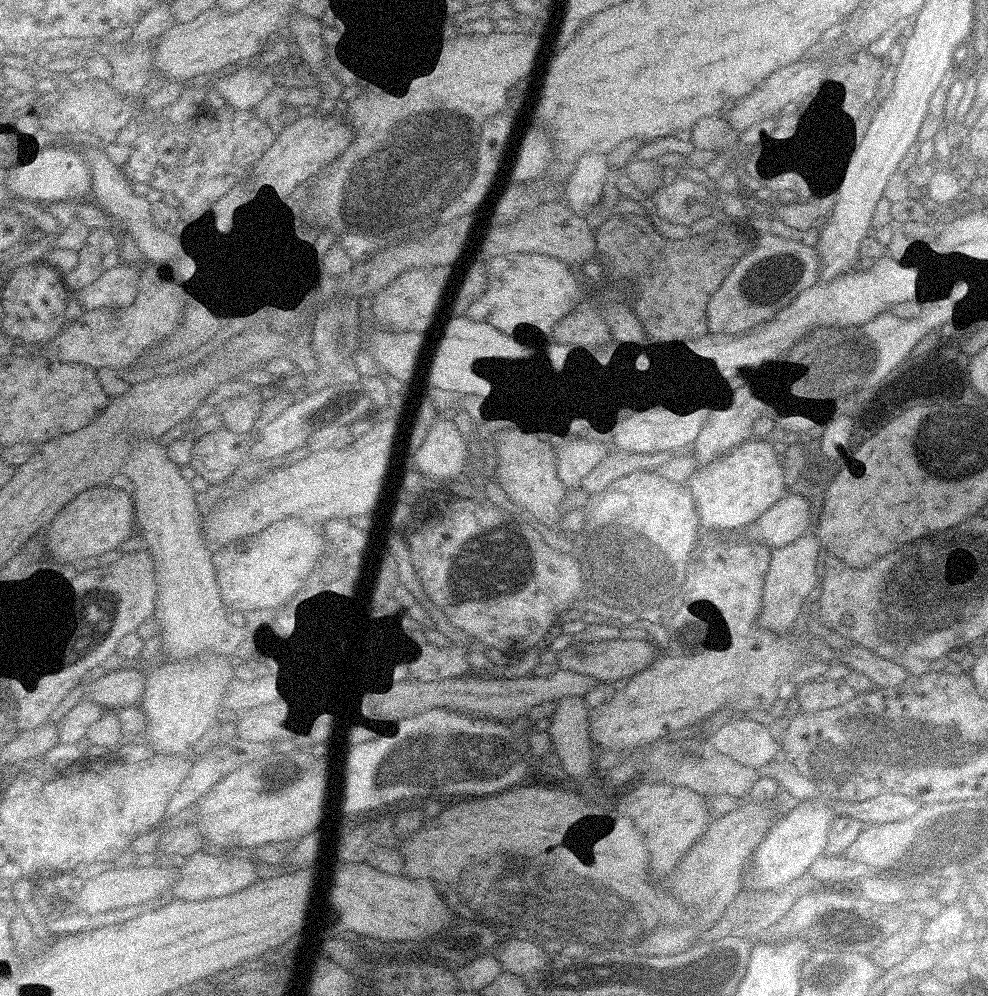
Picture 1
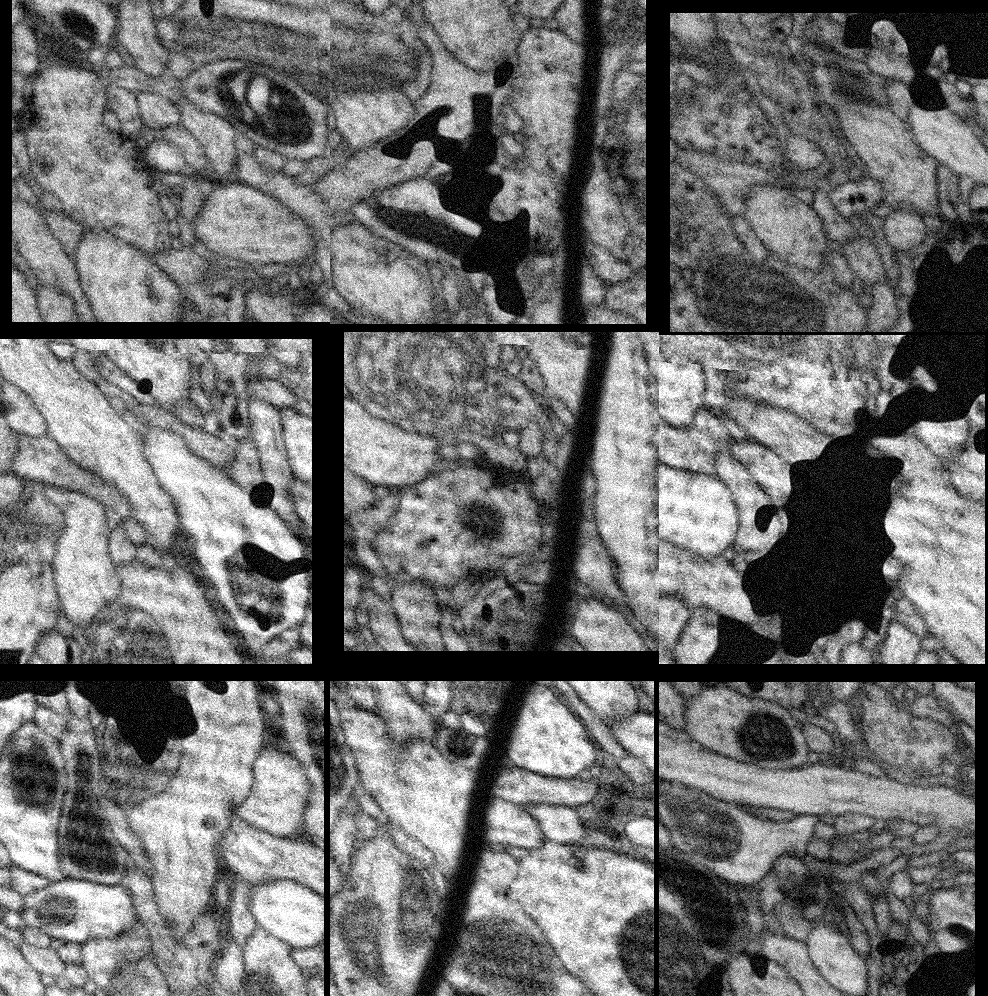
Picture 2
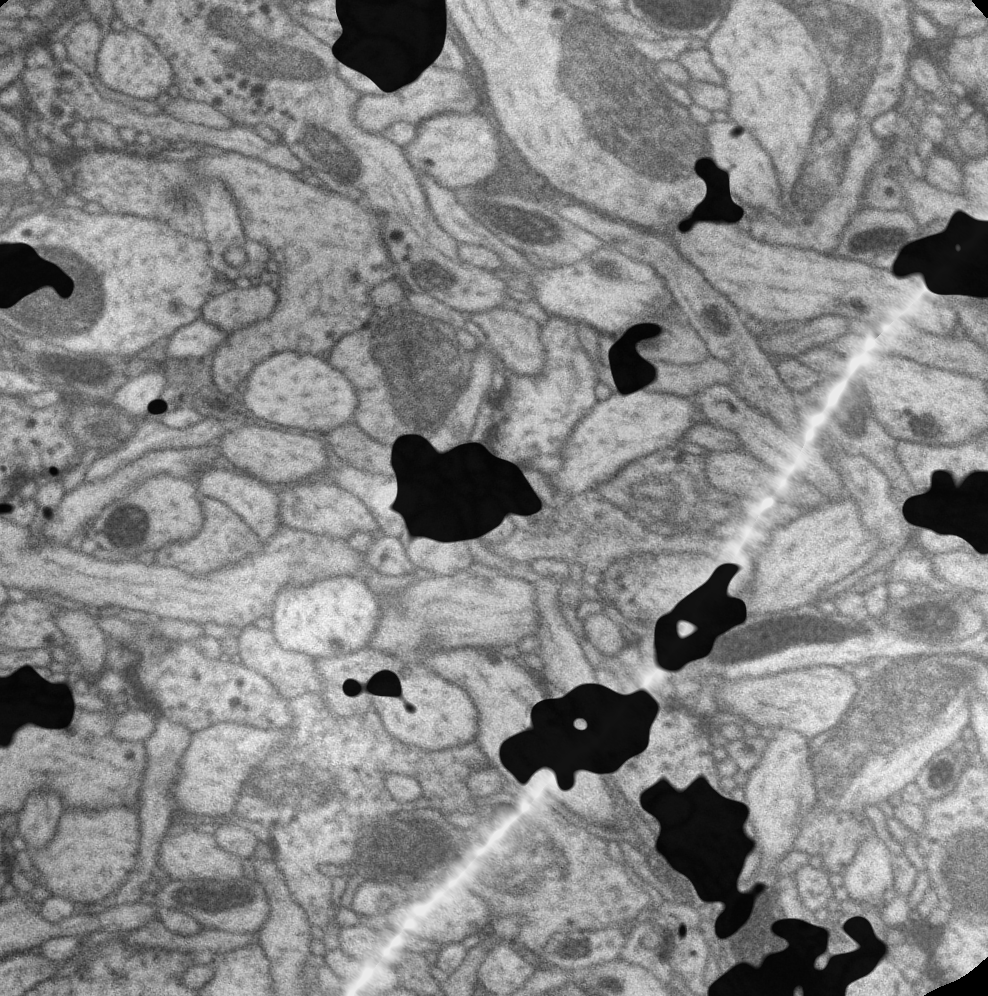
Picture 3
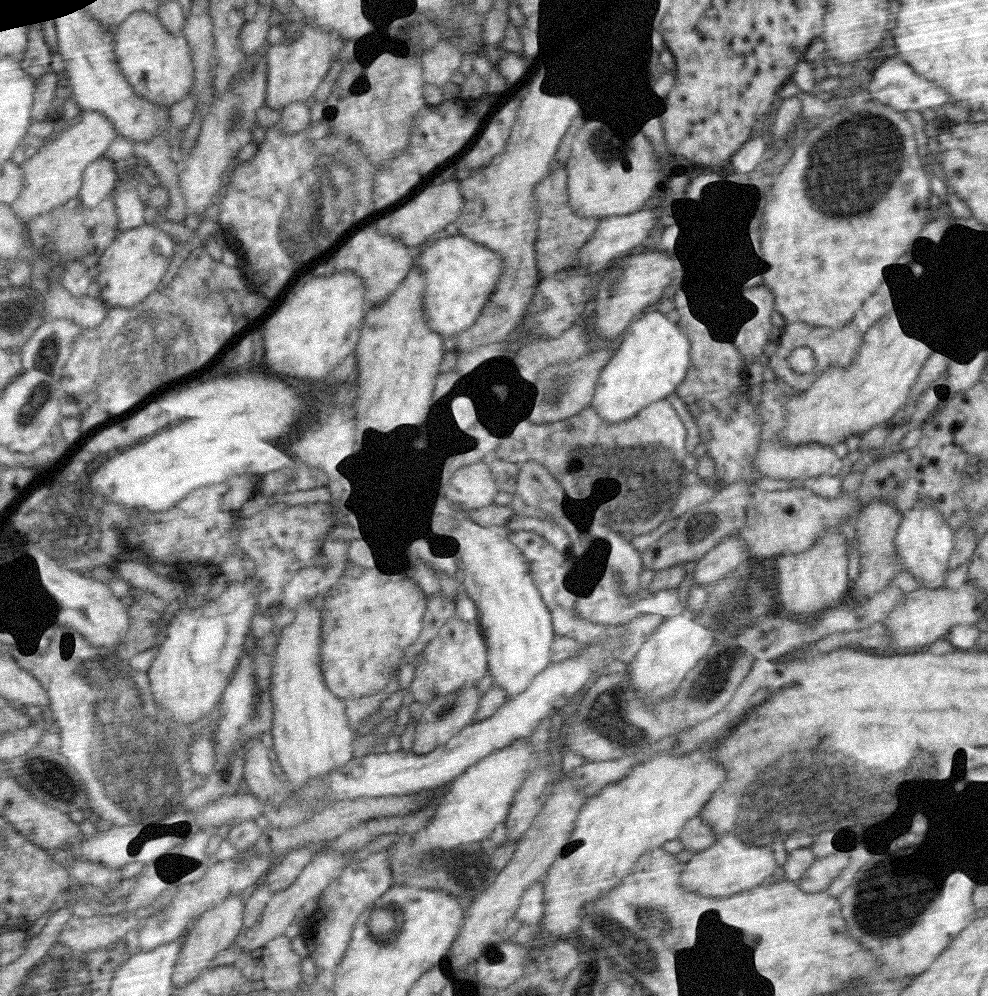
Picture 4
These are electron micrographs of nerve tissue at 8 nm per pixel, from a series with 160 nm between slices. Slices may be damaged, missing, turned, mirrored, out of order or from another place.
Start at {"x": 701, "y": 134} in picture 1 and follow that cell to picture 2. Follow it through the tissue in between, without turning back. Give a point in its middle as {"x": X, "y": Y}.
{"x": 902, "y": 648}

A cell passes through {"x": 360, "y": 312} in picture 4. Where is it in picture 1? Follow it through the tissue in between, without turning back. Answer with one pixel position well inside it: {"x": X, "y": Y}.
{"x": 430, "y": 298}

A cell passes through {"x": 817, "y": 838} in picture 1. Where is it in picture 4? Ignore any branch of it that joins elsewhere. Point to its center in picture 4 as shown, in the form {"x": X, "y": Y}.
{"x": 923, "y": 544}

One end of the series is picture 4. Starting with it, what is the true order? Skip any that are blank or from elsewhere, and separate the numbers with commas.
4, 3, 2, 1

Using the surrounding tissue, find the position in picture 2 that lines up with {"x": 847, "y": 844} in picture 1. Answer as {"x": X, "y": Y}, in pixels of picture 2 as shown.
{"x": 278, "y": 955}

